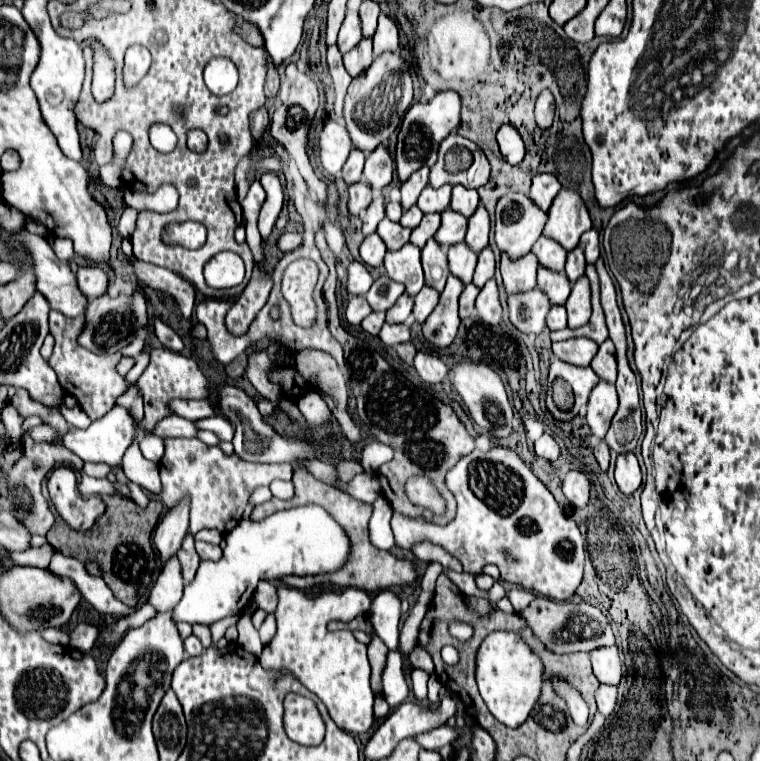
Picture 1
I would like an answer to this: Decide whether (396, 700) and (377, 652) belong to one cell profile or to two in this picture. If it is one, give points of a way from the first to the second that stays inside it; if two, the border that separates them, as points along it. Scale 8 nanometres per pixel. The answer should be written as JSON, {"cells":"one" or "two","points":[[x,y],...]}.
{"cells":"two","points":[[383,695],[382,674],[384,673],[387,664],[389,651]]}

